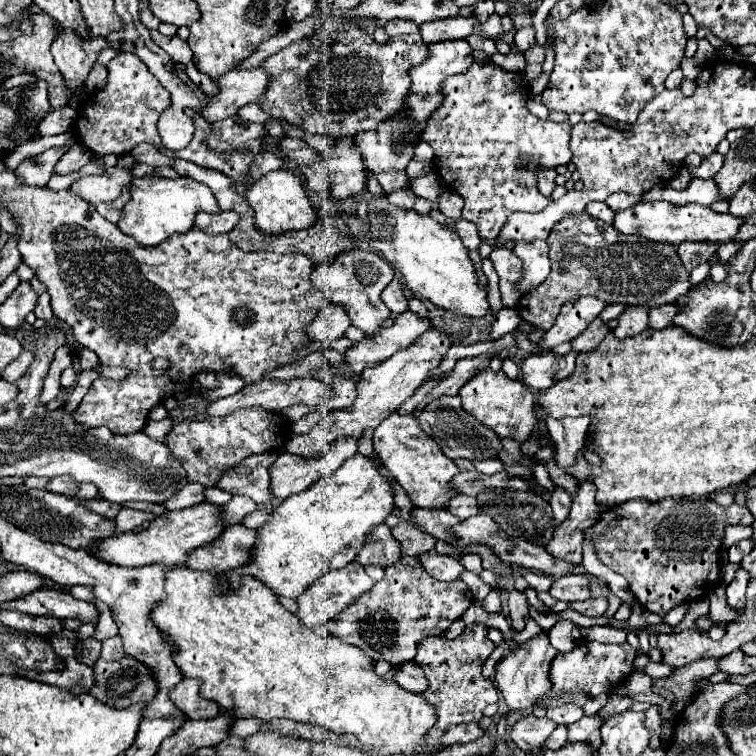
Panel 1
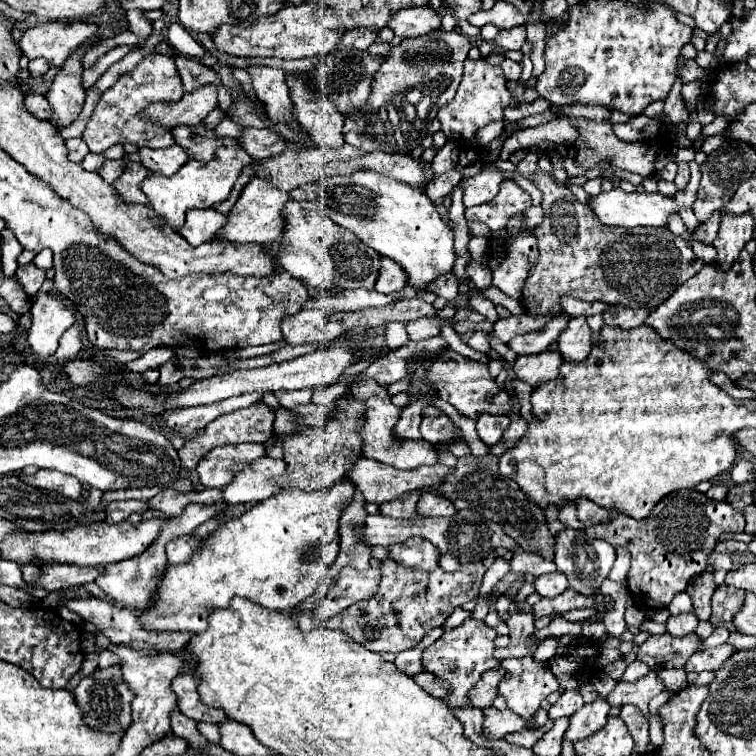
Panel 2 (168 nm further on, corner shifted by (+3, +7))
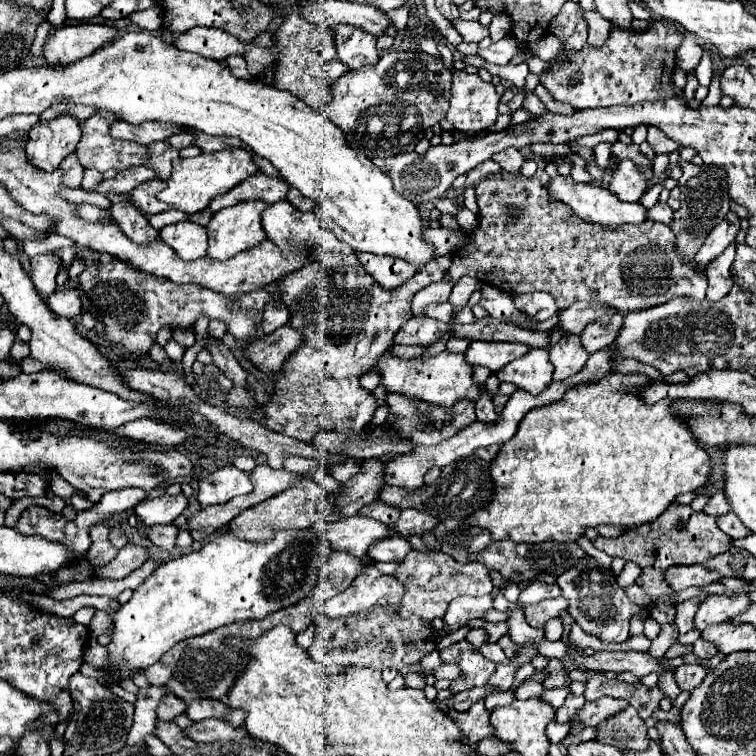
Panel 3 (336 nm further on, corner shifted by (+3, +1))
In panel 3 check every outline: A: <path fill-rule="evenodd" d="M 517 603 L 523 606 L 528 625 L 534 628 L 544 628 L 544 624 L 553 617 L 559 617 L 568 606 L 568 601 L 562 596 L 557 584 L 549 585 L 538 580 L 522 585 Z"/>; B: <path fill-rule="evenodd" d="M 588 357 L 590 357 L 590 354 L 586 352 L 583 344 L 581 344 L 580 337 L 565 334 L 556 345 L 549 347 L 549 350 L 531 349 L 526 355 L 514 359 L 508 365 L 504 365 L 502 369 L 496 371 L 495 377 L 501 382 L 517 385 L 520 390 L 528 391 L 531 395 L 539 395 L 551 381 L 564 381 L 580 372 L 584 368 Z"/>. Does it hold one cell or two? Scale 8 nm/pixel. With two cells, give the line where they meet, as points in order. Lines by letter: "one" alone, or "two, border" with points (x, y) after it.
A: two, border (561, 596), (547, 598), (523, 606)
B: two, border (549, 350), (548, 358), (552, 365), (551, 377), (553, 380)

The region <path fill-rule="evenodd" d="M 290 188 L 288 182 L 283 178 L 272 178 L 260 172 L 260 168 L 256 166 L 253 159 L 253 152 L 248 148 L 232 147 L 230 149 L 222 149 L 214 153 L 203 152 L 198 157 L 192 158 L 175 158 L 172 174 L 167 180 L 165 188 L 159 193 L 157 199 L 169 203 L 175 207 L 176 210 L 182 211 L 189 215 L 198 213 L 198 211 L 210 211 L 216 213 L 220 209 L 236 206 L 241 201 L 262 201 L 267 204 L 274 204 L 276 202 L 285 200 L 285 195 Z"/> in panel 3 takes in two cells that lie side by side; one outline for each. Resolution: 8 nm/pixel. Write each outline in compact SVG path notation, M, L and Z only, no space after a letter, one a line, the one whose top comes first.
M232 147L214 153L203 152L198 157L175 158L172 174L167 180L165 188L159 193L157 199L169 203L176 210L189 215L208 208L212 199L228 193L232 188L244 182L247 177L260 172L253 159L253 152L248 148Z
M258 172L247 177L244 182L232 188L228 193L223 193L212 199L205 210L214 214L220 209L236 206L241 201L262 201L274 204L285 200L289 188L288 182L283 178L275 179Z

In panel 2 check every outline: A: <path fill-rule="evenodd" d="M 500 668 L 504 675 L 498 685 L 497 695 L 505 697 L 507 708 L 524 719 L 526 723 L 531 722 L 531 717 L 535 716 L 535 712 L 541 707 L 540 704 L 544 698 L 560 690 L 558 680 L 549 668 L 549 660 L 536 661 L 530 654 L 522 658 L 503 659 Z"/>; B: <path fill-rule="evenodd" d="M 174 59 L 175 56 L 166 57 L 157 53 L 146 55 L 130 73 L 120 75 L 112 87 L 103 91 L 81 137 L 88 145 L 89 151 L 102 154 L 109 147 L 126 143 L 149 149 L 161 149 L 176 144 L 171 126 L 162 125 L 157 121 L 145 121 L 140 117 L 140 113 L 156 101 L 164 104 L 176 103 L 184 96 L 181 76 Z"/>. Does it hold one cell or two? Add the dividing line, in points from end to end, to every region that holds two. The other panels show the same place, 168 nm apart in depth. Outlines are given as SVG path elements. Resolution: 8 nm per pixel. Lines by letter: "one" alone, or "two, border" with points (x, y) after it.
A: one
B: one

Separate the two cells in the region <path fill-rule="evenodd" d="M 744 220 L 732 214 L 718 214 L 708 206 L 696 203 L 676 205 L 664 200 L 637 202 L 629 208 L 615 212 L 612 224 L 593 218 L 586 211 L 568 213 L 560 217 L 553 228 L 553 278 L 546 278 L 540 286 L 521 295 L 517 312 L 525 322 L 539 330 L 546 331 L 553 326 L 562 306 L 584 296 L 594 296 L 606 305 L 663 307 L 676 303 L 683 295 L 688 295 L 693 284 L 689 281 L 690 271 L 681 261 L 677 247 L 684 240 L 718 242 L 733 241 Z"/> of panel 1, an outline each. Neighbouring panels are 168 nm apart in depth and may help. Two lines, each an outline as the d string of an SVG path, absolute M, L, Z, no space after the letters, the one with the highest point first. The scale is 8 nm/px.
M664 200L637 202L629 208L615 212L612 227L623 235L639 235L643 239L671 244L676 247L684 240L718 242L733 241L744 220L732 214L718 214L708 206L696 203L676 205Z
M586 211L568 213L560 217L552 228L553 278L546 278L534 291L521 295L516 305L520 319L539 330L549 330L563 305L584 296L594 296L606 305L643 306L650 309L676 303L681 296L688 295L689 289L693 287L689 281L690 271L681 261L677 247L674 245L643 239L639 235L620 234L612 224L593 218Z

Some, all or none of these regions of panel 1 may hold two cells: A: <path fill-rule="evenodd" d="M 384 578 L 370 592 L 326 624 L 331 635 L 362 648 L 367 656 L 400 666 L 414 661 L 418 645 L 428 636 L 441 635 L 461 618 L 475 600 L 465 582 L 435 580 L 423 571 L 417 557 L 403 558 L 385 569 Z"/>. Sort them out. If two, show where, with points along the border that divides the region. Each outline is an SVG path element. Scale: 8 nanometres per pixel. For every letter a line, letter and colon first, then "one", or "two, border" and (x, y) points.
A: one

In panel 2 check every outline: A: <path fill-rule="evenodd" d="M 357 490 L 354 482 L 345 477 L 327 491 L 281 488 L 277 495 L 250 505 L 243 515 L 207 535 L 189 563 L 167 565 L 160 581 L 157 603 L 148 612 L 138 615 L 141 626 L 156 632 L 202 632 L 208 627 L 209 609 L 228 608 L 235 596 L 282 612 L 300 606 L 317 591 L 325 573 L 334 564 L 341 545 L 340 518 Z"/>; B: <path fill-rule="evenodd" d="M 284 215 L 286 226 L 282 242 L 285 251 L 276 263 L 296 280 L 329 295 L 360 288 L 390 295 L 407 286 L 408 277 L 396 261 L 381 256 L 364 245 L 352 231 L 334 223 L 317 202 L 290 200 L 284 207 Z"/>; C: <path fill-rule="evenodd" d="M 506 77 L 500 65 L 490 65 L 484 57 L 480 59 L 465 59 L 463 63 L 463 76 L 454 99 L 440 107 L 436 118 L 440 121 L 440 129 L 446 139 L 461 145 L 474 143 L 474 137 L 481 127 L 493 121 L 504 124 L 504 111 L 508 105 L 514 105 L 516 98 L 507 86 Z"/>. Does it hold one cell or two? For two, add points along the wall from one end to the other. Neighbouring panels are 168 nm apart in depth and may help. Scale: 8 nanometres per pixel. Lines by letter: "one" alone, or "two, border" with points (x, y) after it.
A: one
B: two, border (382, 256), (379, 271), (375, 278), (375, 288)
C: one

